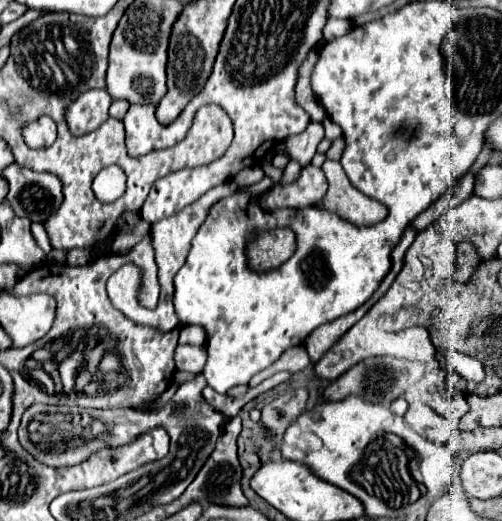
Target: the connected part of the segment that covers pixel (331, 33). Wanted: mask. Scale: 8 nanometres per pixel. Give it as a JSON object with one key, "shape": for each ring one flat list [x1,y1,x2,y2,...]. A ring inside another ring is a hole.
{"shape":[[329,18,325,28,323,28,323,40,335,40,339,36,345,36,351,30,351,22,349,20,337,20,337,18]]}

